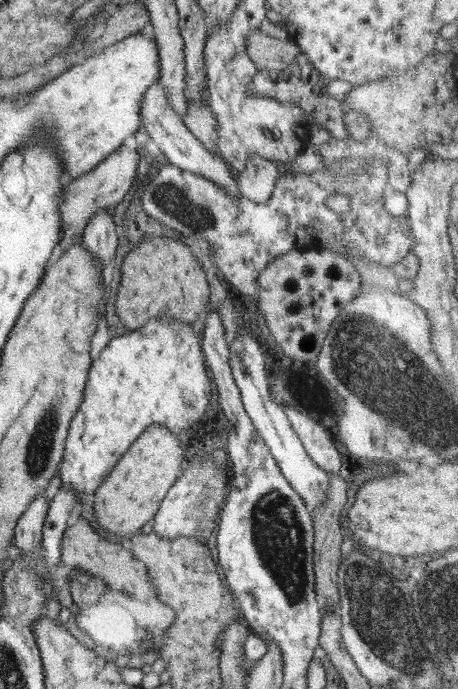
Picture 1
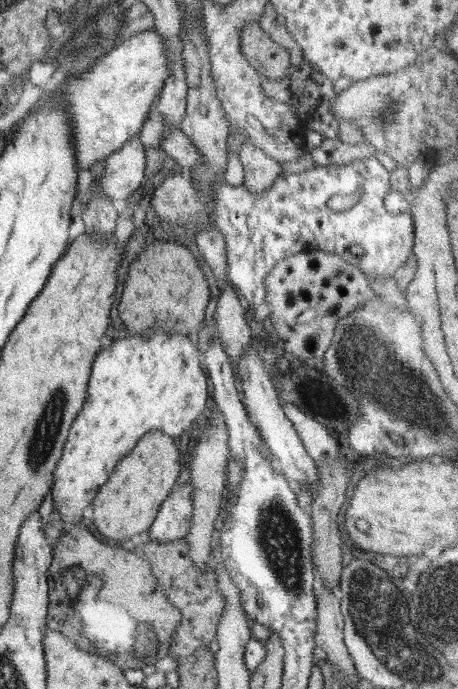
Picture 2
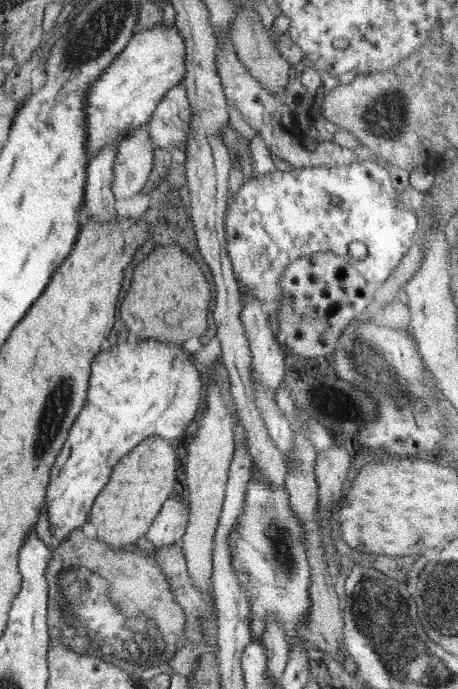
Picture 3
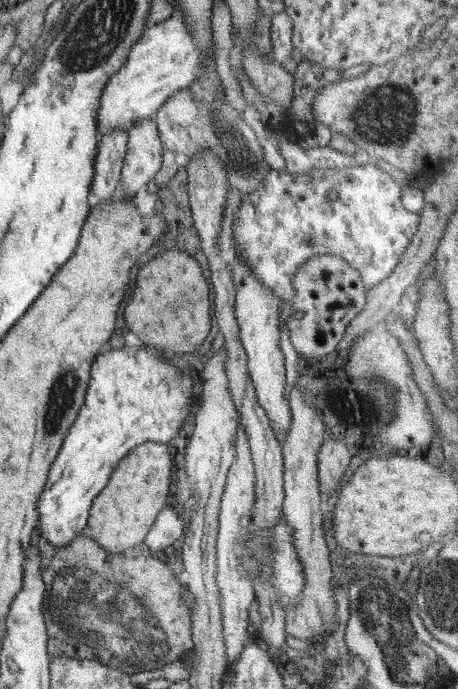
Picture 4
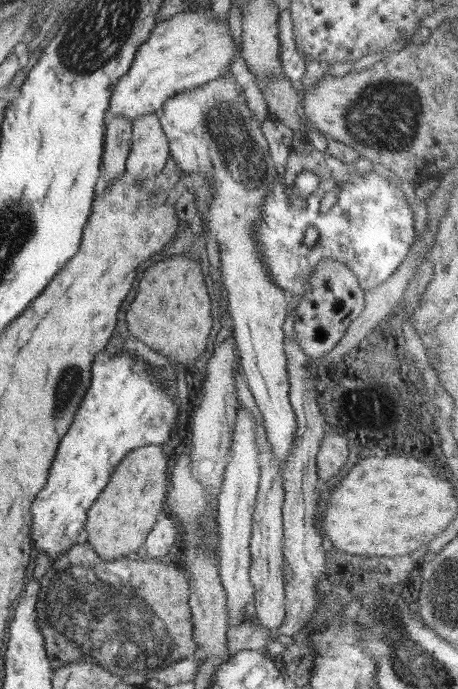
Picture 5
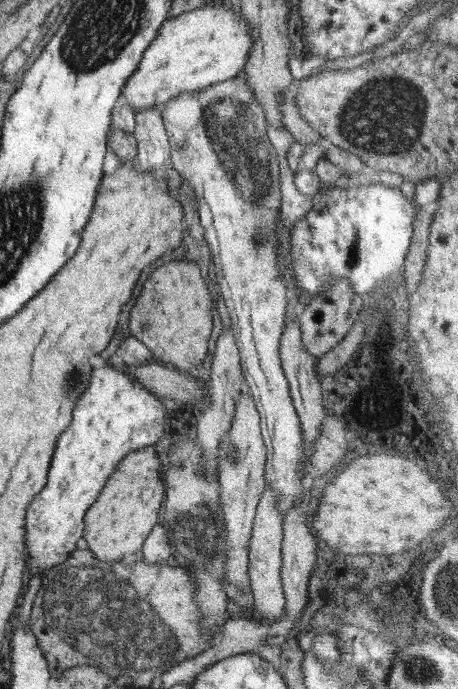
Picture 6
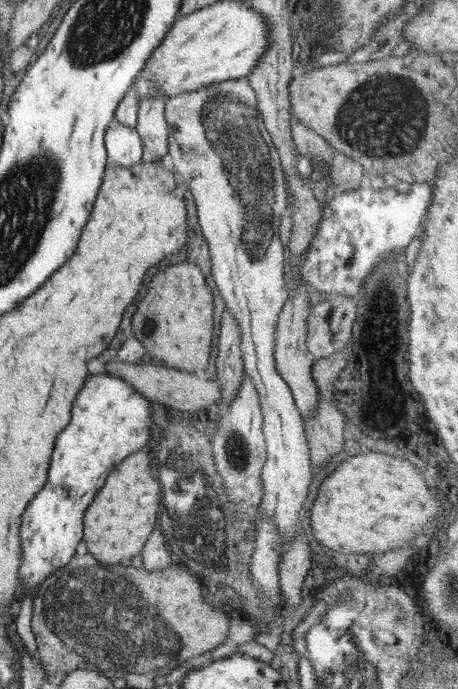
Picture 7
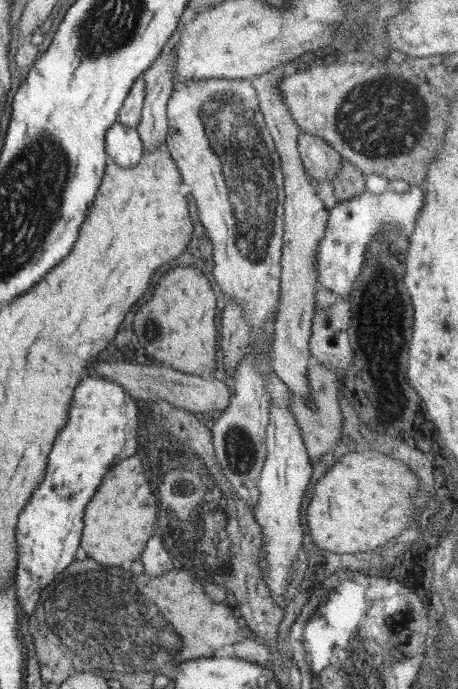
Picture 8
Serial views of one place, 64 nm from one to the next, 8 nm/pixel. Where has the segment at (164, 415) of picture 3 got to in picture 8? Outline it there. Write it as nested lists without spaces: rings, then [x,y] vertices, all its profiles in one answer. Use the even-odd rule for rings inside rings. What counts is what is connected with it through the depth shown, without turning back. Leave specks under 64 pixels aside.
[[[86,378],[76,390],[68,409],[68,422],[58,433],[49,453],[48,466],[42,483],[32,491],[24,510],[18,515],[16,542],[18,546],[18,564],[15,588],[20,611],[29,615],[36,610],[40,594],[53,584],[54,578],[64,572],[75,560],[76,550],[81,546],[84,524],[84,509],[98,490],[104,475],[124,458],[130,458],[140,451],[140,423],[142,408],[138,400],[132,398],[117,383],[103,378]]]

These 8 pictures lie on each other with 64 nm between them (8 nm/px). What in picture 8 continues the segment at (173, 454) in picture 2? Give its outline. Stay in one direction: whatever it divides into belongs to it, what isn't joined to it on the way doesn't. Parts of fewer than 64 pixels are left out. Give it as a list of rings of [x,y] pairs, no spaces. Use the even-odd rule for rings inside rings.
[[[134,455],[114,465],[92,495],[84,509],[84,528],[81,547],[90,558],[106,567],[121,567],[124,562],[138,560],[152,536],[158,514],[158,498],[152,494],[150,484],[142,470],[142,460]]]

